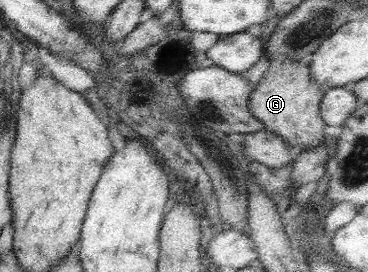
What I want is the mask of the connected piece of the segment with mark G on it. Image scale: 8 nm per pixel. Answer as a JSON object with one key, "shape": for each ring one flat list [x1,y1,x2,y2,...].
{"shape":[[274,57,269,60,266,71,248,95,248,108,250,114,262,124,262,129,276,134,290,146,294,159,300,152,316,147,323,141,325,123,320,119,319,112,322,95,318,84,310,78,307,59]]}

